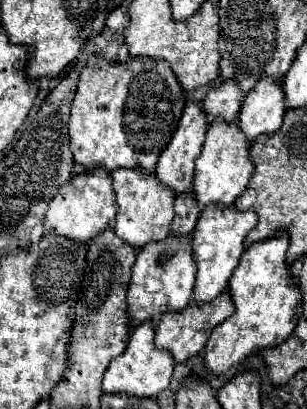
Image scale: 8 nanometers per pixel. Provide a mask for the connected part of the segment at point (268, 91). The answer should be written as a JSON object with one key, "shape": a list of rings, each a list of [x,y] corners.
{"shape":[[[261,79],[245,97],[239,113],[239,129],[247,143],[259,135],[273,135],[283,123],[283,87],[273,79]]]}

